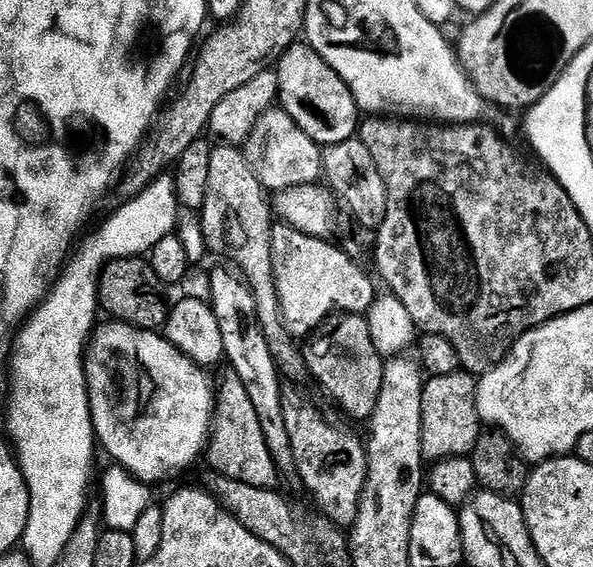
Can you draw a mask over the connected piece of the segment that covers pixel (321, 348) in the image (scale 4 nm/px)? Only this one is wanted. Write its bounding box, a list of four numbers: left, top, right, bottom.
[304,313,386,419]

